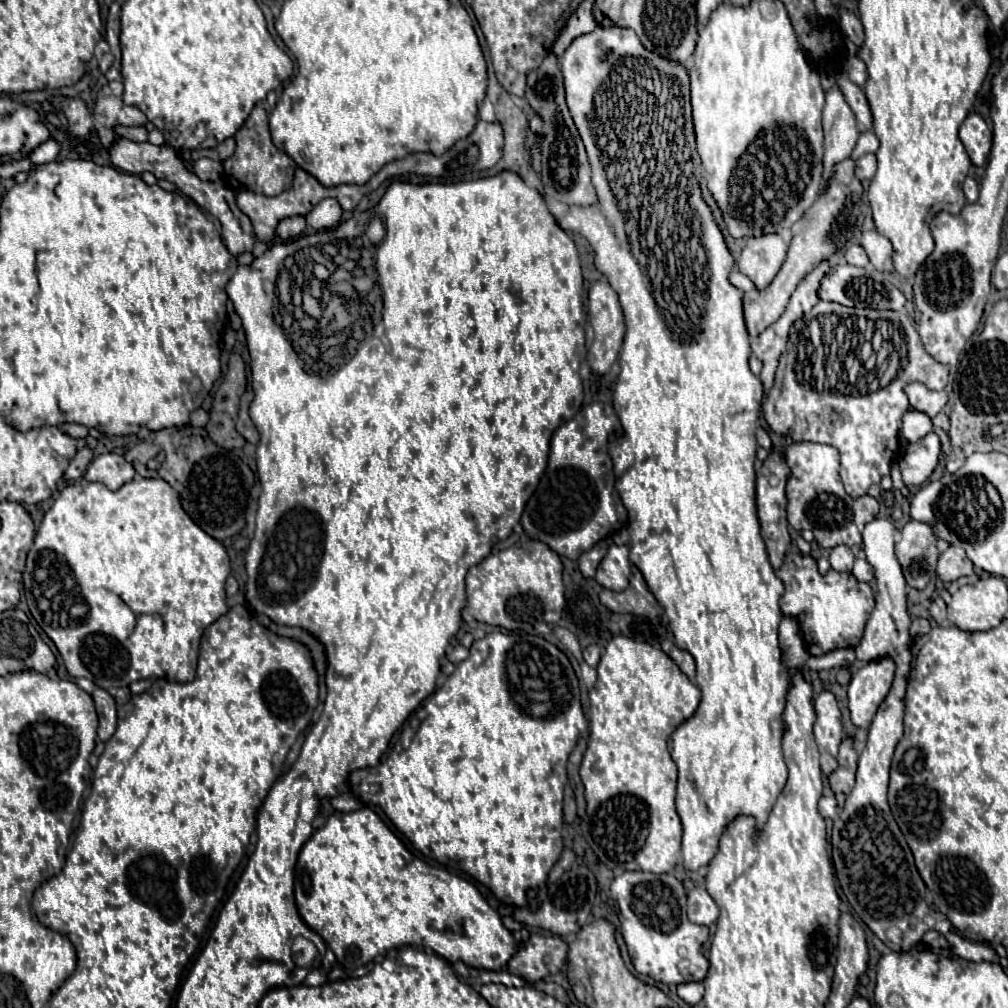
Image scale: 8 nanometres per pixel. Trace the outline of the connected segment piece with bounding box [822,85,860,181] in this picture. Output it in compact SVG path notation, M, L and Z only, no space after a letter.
M838 85L826 91L826 105L822 111L822 125L824 125L824 181L828 179L832 165L846 159L856 141L858 129L854 111L846 103Z

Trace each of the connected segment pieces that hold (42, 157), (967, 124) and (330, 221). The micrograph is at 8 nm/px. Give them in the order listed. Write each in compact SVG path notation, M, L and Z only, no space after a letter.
M48 139L48 141L46 141L46 143L42 143L40 147L36 147L36 151L32 151L30 161L32 161L34 165L50 163L50 161L54 161L54 159L56 159L58 151L60 151L60 143L58 143L56 139Z
M970 113L960 125L960 141L964 143L974 165L986 165L992 147L992 129L978 113Z
M322 199L306 215L306 223L310 227L314 227L316 231L322 231L322 229L328 229L328 227L336 227L336 223L340 223L340 217L342 217L340 203L336 203L336 199Z

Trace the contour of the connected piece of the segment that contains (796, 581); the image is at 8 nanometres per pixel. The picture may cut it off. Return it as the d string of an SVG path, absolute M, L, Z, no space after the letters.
M786 553L784 565L776 571L776 575L784 583L784 595L780 597L780 609L784 615L798 619L800 633L804 637L804 645L810 655L824 655L832 649L856 647L860 643L864 625L874 609L874 593L868 583L854 581L852 573L838 573L832 569L826 575L820 575L816 561L810 555L796 555L796 553Z

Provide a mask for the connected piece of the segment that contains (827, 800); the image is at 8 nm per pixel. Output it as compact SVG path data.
M822 797L820 803L818 803L818 809L820 809L820 815L822 817L834 817L836 815L836 799L834 797Z

